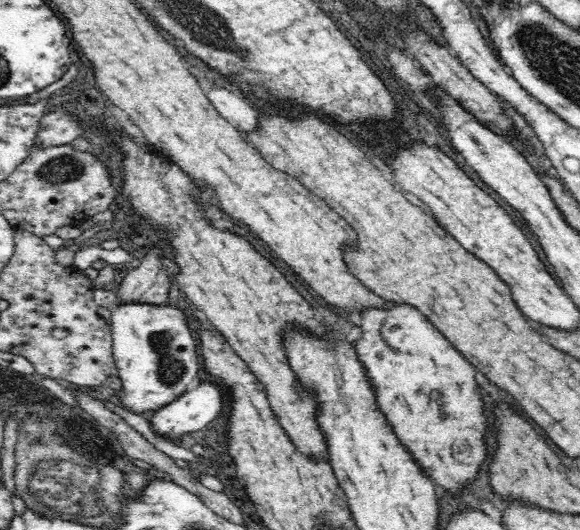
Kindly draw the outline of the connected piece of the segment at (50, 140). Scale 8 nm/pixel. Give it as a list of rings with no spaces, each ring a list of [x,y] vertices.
[[[62,110],[45,113],[40,119],[40,127],[34,137],[34,146],[40,148],[61,146],[80,138],[82,127],[80,121],[71,112]]]

